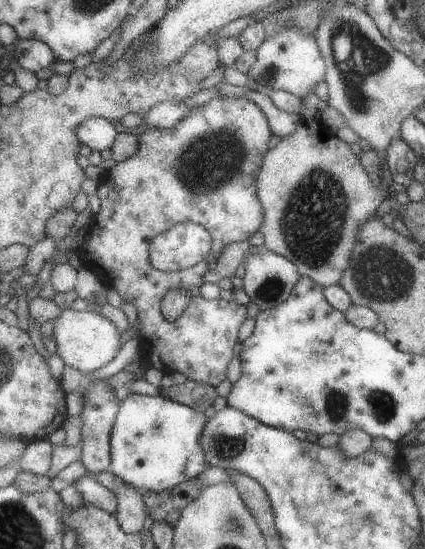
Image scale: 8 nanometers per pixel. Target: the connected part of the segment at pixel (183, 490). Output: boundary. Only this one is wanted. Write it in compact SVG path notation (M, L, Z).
M185 480L163 490L161 492L145 491L142 496L147 515L150 515L155 522L167 522L171 528L181 514L185 506L189 506L196 496L201 494L203 487L197 486L197 480Z

